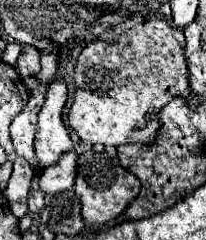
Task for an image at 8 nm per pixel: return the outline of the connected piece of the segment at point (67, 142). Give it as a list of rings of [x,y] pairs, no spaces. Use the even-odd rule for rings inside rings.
[[[52,81],[46,93],[44,107],[38,113],[36,123],[36,139],[34,139],[34,151],[38,159],[38,167],[46,169],[48,165],[54,165],[64,153],[72,151],[72,139],[62,123],[62,107],[68,99],[66,85],[62,81]]]

